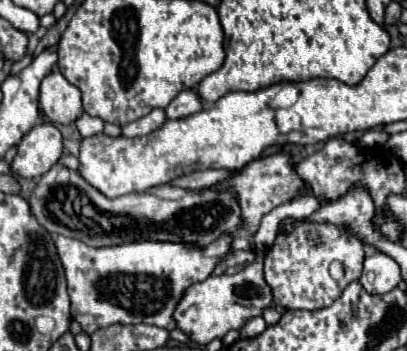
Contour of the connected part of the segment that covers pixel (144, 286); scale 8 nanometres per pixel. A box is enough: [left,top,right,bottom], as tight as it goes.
[56,234,232,334]

